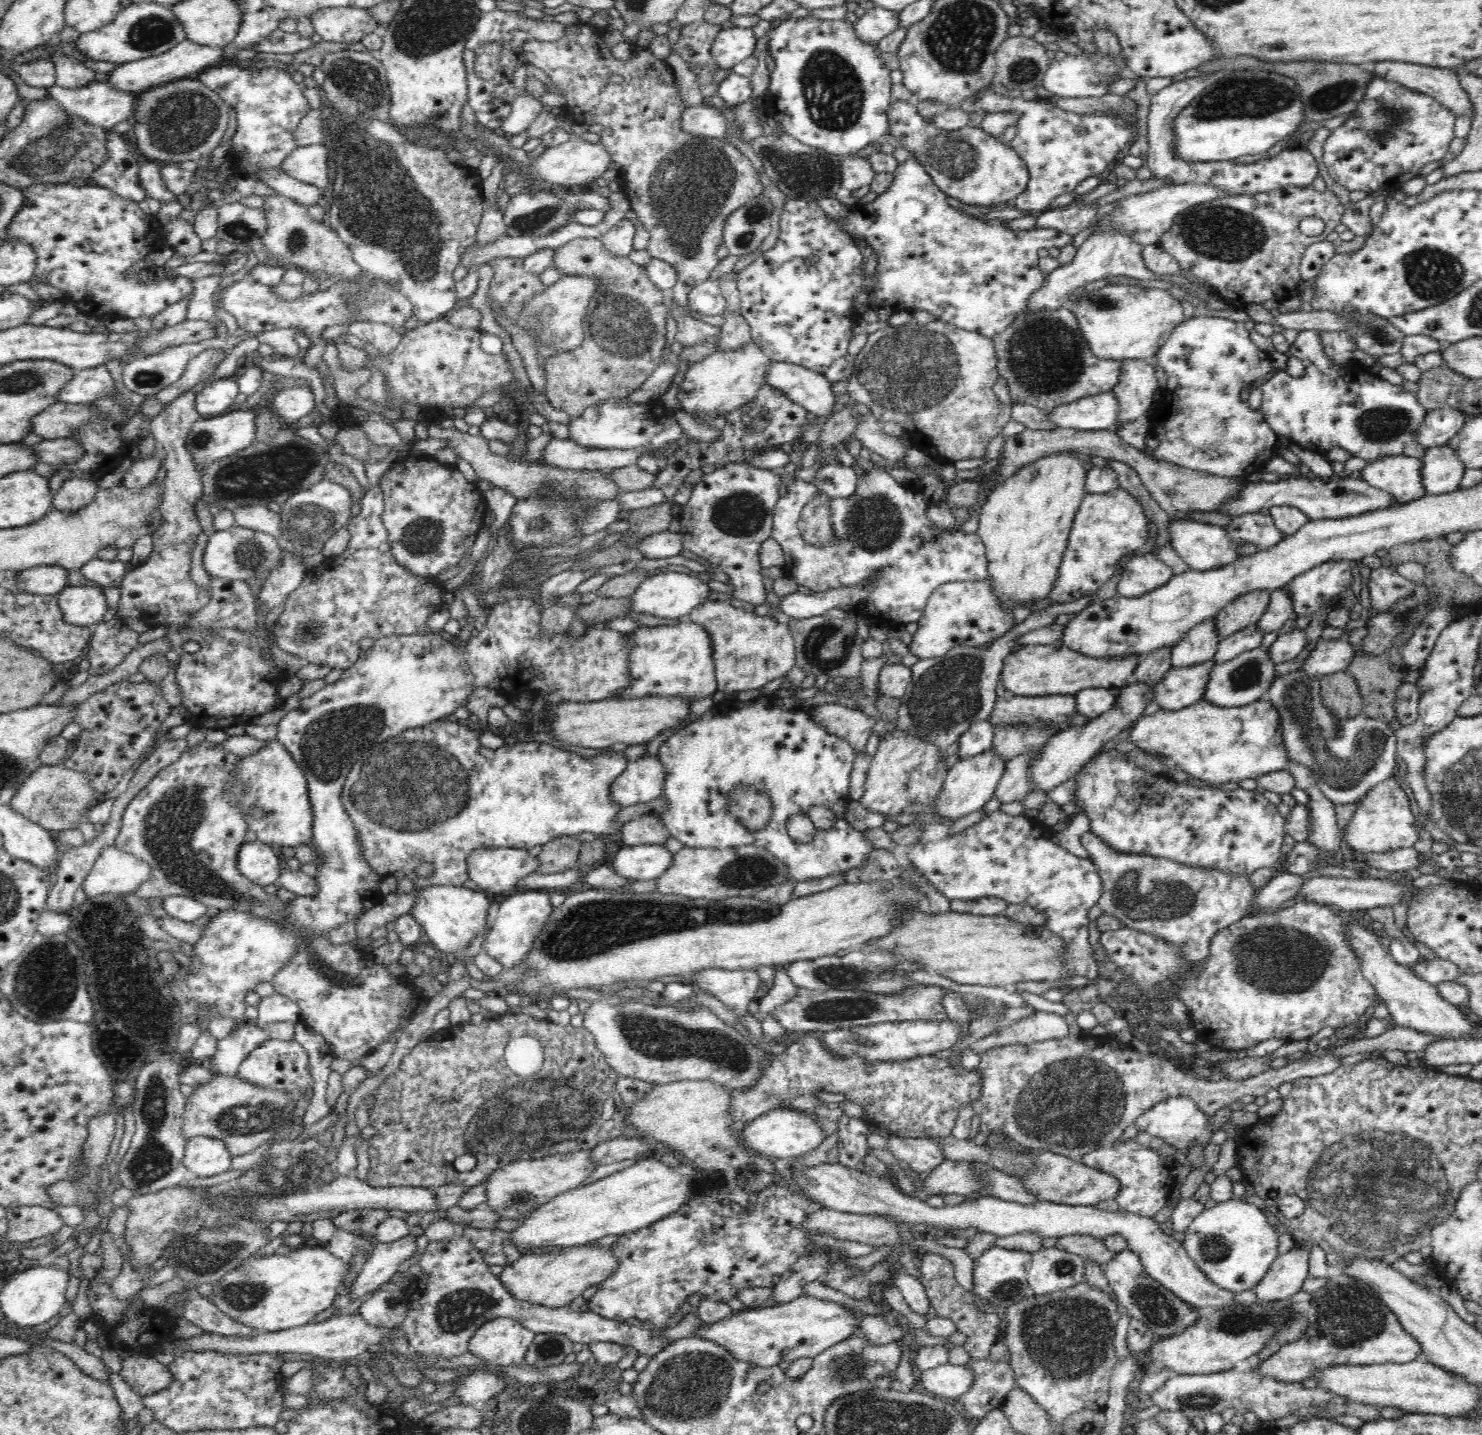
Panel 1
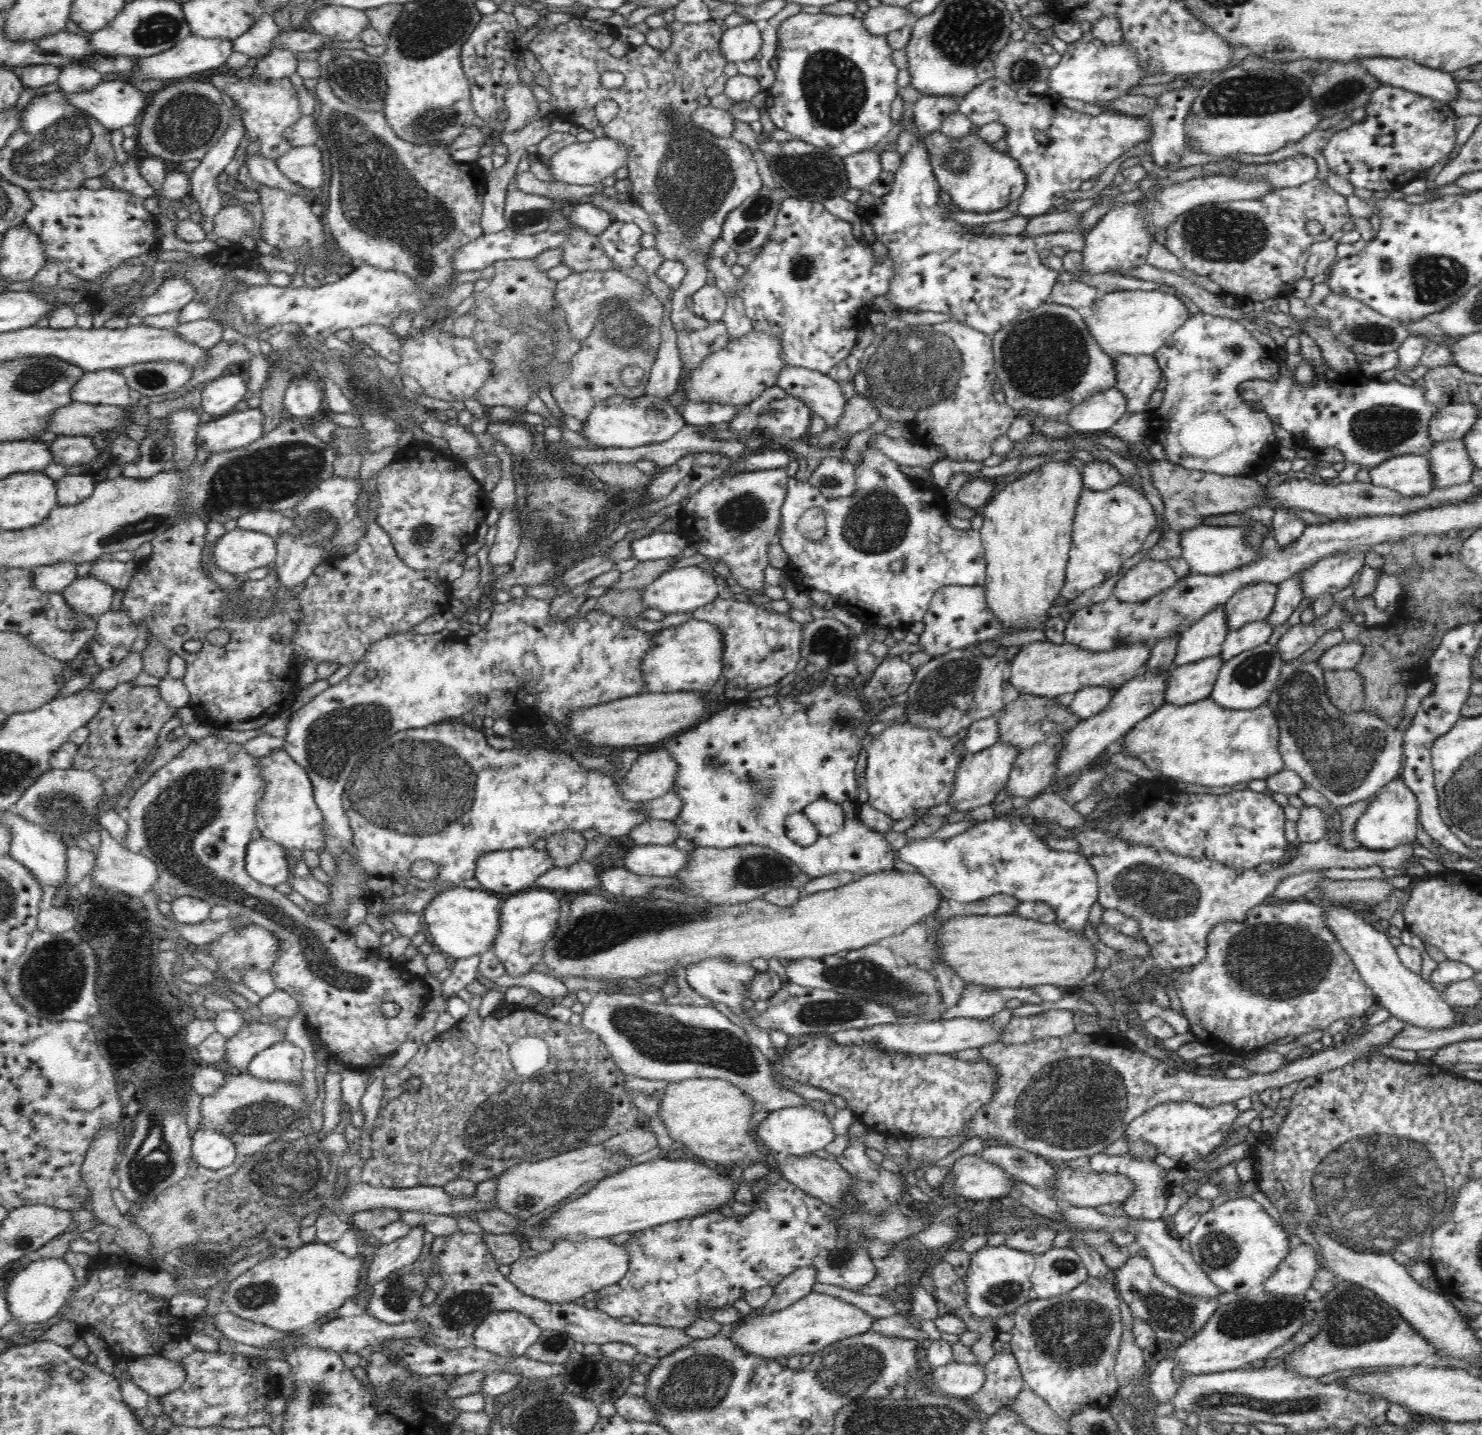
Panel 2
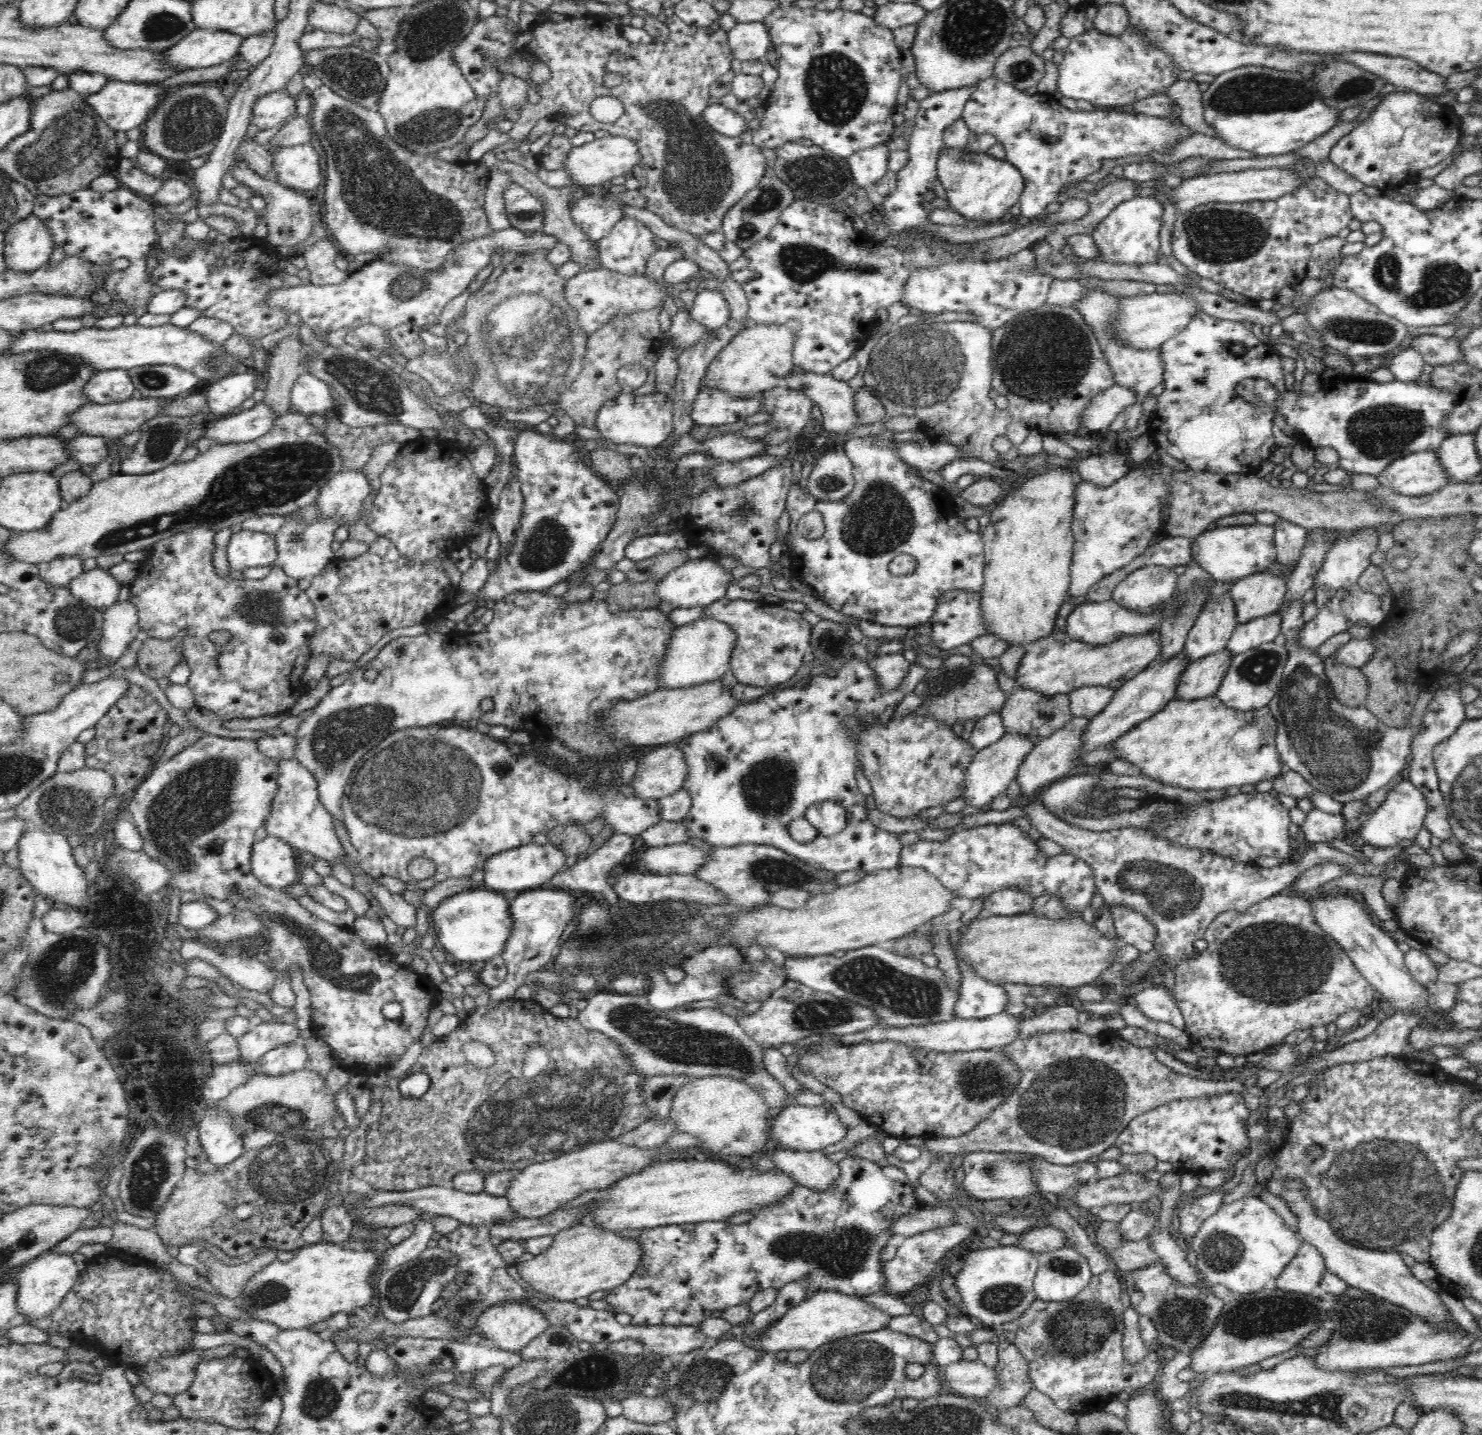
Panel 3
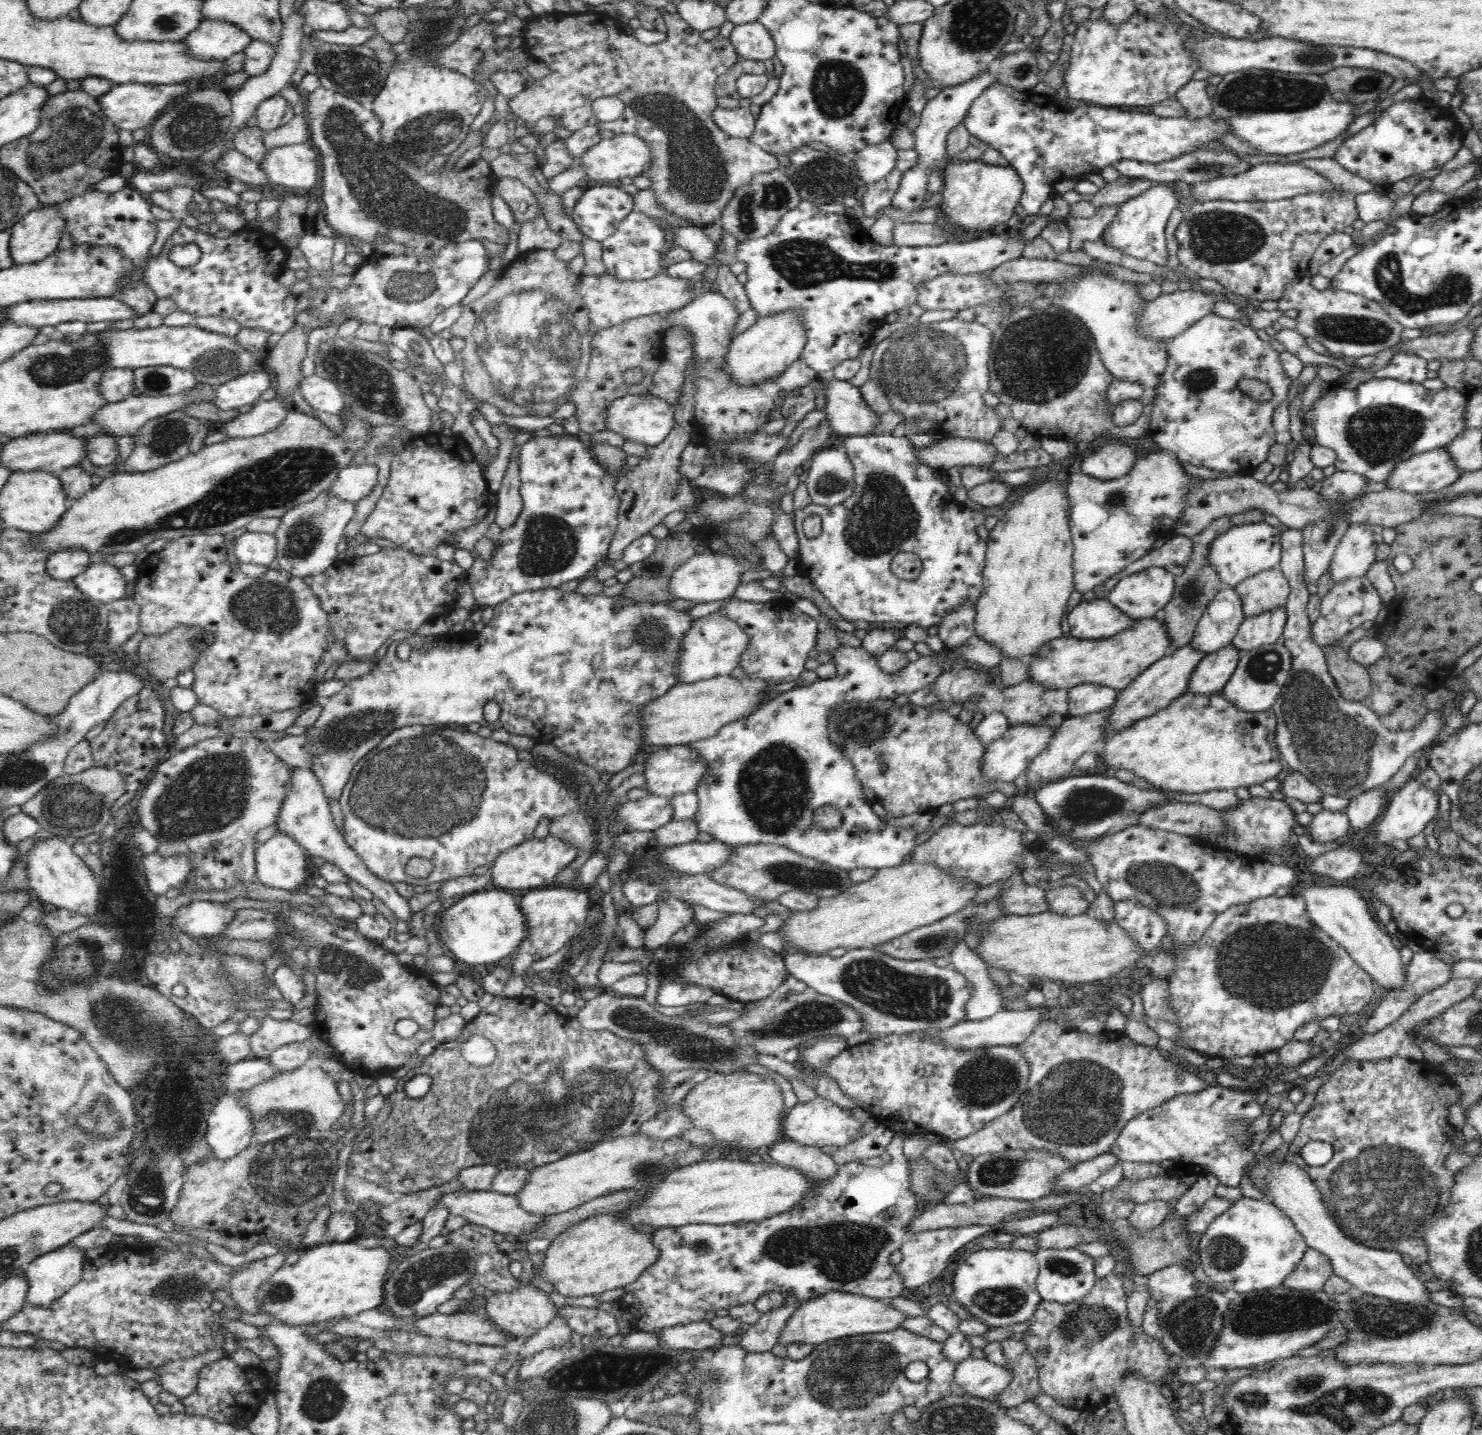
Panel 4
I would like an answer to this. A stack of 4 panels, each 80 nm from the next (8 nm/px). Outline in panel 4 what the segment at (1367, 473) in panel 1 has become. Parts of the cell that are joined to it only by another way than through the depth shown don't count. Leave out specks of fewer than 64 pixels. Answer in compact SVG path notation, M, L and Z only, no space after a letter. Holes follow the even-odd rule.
M1445 447L1423 452L1396 464L1385 484L1388 489L1403 490L1408 494L1438 492L1454 484L1462 471L1454 465Z

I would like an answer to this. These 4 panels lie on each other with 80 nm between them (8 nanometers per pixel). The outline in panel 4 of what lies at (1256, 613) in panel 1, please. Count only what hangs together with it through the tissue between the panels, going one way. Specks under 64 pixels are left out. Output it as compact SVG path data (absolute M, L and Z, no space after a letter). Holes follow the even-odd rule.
M1270 568L1241 580L1235 589L1237 595L1242 598L1244 616L1248 618L1284 607L1291 586L1280 568Z

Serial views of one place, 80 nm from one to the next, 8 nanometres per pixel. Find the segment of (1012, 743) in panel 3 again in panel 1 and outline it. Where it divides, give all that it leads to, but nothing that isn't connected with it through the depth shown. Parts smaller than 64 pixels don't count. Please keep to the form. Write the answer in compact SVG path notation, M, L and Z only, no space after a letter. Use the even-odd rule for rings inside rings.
M993 750L959 760L947 772L942 790L933 805L936 809L935 814L942 818L957 821L970 813L983 809L984 805L991 800L999 785L998 781L1003 775L1005 762L1006 760L998 756Z

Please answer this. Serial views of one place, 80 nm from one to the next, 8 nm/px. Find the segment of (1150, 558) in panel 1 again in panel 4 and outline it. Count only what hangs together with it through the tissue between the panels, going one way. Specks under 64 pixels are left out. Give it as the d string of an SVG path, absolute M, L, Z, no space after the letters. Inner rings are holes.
M1150 567L1125 576L1108 594L1109 602L1132 620L1160 615L1172 600L1175 575L1166 567Z

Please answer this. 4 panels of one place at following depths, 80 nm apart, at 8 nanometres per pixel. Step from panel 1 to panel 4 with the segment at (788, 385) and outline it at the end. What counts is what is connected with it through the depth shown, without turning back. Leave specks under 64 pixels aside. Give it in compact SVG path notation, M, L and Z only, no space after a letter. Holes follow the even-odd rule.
M820 377L814 381L816 392L824 389L826 418L833 432L842 437L851 437L868 435L868 432L874 431L880 414L868 409L860 388L845 380L830 379L828 384L824 384Z

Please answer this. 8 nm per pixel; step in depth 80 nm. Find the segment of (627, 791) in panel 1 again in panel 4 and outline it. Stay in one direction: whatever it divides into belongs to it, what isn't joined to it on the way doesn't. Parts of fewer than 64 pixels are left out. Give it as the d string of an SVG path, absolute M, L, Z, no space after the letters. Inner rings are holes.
M685 745L664 747L648 754L644 766L641 774L646 778L646 784L643 788L650 795L667 796L668 799L677 794L694 791L700 779L708 772L708 765L701 762L695 750Z

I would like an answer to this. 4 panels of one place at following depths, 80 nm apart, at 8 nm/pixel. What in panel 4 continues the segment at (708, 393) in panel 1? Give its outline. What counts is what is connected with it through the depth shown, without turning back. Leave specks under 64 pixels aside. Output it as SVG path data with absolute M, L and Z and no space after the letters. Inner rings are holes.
M788 310L784 313L760 316L756 324L734 337L724 356L722 370L732 377L734 383L742 387L772 383L772 380L780 377L800 359L804 346L806 346L806 329L800 312Z

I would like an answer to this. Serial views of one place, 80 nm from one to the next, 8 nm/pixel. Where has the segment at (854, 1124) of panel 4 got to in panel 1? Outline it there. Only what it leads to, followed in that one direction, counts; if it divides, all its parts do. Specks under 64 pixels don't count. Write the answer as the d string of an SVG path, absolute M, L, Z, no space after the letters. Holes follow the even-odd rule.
M778 1107L770 1110L762 1116L751 1120L749 1124L742 1125L739 1139L748 1150L762 1154L766 1158L792 1158L805 1152L814 1150L827 1136L823 1133L819 1122L815 1120L814 1113L798 1111L796 1109Z

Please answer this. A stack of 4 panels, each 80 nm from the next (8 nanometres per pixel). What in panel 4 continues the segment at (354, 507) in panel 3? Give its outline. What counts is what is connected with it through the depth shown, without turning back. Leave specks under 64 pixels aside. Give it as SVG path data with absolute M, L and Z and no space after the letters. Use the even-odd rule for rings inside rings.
M375 465L344 468L330 484L327 491L338 500L360 502L360 499L368 496L376 486L378 471L379 469Z

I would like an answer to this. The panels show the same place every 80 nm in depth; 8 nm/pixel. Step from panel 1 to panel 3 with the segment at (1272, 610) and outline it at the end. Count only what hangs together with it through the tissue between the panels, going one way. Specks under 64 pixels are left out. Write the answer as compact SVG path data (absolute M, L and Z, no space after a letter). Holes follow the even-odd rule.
M1327 528L1308 530L1303 554L1291 575L1285 579L1286 594L1282 608L1277 611L1278 614L1286 613L1294 602L1301 600L1303 594L1313 587L1314 575L1320 570L1326 553L1336 544L1335 536L1339 532L1340 530Z

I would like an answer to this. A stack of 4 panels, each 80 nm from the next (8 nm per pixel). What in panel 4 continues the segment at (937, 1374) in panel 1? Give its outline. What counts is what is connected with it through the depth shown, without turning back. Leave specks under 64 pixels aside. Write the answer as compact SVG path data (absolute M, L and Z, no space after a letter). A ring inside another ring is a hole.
M986 1358L962 1360L954 1370L953 1381L962 1387L964 1393L989 1399L999 1395L1012 1380L1012 1373Z

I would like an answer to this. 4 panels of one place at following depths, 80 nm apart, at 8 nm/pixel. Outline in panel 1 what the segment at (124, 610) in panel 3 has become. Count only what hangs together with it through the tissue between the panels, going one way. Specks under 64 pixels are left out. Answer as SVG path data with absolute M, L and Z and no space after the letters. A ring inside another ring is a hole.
M123 618L100 621L86 658L90 662L89 676L98 676L114 670L139 644L139 633L130 629Z

